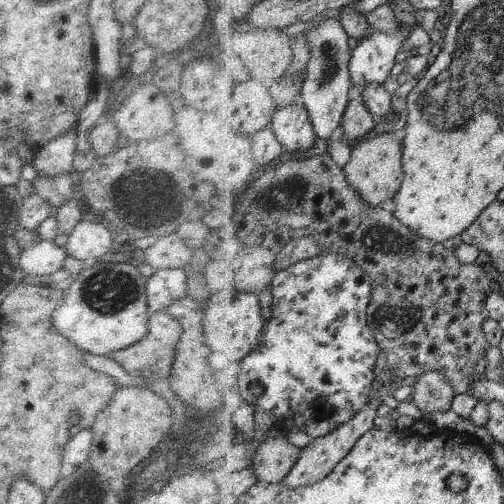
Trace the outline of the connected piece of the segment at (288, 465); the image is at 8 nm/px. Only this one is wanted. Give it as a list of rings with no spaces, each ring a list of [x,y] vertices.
[[[270,436],[263,441],[255,444],[255,450],[250,468],[256,476],[256,480],[267,483],[282,483],[285,478],[292,472],[296,463],[300,460],[302,449],[296,446],[289,437],[282,437],[279,439],[272,439]]]

